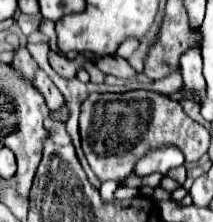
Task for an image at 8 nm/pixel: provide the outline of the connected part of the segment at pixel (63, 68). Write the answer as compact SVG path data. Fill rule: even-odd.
M50 51L50 53L48 53L48 61L50 61L52 69L54 69L58 75L62 75L65 79L72 79L76 76L78 69L83 68L86 59L84 59L84 55L80 53L74 61L70 61L70 59L66 59L62 53Z

